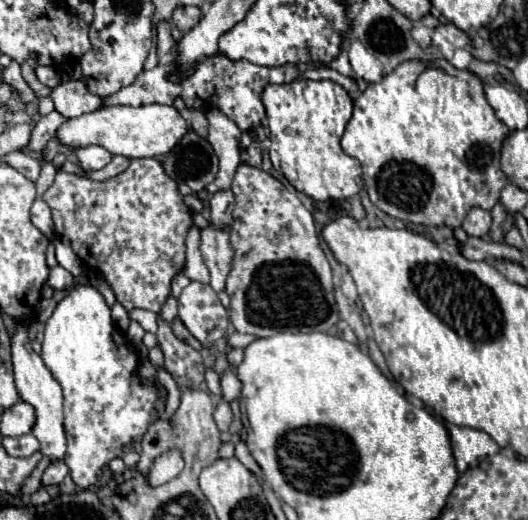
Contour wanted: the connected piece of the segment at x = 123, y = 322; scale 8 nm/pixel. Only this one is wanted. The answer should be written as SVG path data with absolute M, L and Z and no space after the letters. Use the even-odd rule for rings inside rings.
M119 303L113 305L111 317L113 317L113 323L115 323L121 331L127 331L127 327L129 327L129 313L127 313Z

